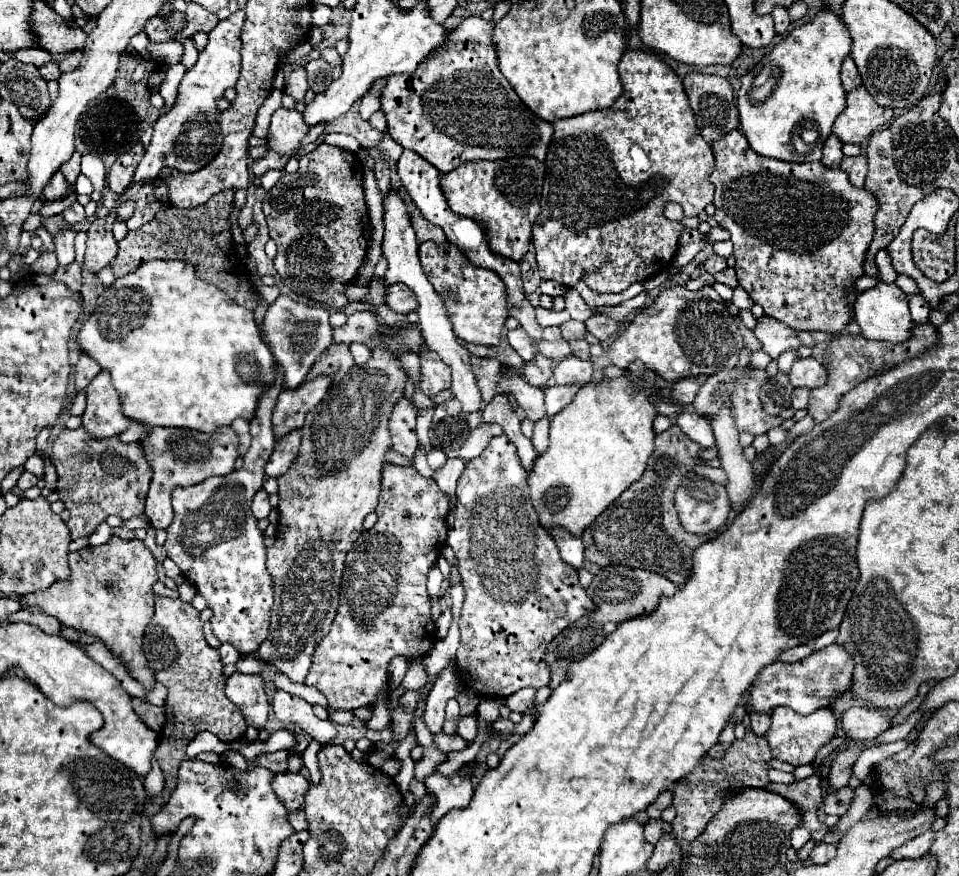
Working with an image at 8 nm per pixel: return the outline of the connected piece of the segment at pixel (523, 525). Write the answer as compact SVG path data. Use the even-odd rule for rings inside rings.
M505 435L493 437L487 449L483 449L479 457L465 465L465 471L457 481L455 515L455 527L449 531L447 545L455 551L465 589L465 603L461 611L461 643L455 655L455 667L461 669L463 675L471 675L476 681L473 687L487 697L507 697L523 687L545 687L549 683L549 669L545 665L547 645L569 623L593 609L593 603L579 585L577 571L573 571L573 567L569 567L559 557L553 537L541 527L537 513L529 503L525 467L521 465L517 449Z

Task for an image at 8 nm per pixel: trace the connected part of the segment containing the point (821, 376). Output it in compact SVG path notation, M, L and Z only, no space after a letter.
M801 357L795 359L791 371L789 371L789 381L795 387L819 387L825 385L827 379L827 371L825 367L815 359L815 357Z

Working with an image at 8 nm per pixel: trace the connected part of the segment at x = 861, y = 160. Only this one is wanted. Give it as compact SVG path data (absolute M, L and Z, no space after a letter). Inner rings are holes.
M857 155L857 157L843 157L841 169L849 175L849 181L853 187L863 187L865 175L867 175L867 157Z

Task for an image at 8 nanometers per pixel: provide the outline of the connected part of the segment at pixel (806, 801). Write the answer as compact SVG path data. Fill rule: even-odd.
M811 775L811 777L803 779L803 781L789 783L789 785L769 783L765 789L775 791L775 793L783 795L787 801L791 801L795 805L795 809L799 811L799 815L803 817L803 827L807 831L827 829L827 825L821 823L819 817L817 817L819 807L821 807L821 797L823 797L821 779L817 775Z

